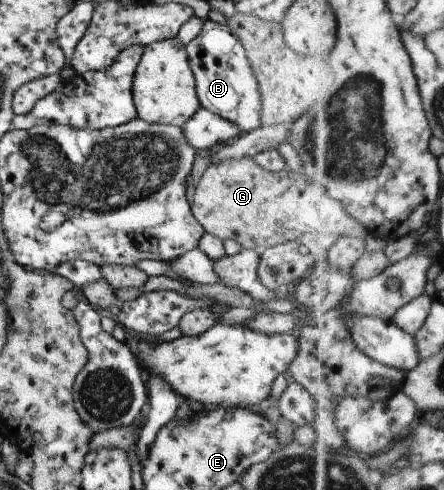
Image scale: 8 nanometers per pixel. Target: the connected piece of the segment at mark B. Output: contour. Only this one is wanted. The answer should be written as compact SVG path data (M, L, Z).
M208 18L202 21L200 30L200 33L184 46L194 76L200 108L210 110L235 124L240 128L240 132L247 133L256 129L261 126L260 94L240 40L228 31L226 24L218 24Z

